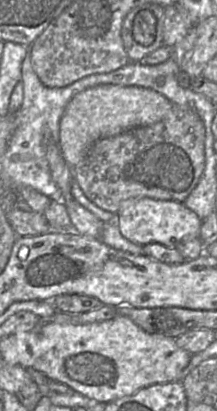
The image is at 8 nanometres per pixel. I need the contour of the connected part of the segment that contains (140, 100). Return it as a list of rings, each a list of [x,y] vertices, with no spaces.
[[[110,84],[87,88],[72,97],[61,117],[59,147],[62,155],[67,164],[74,168],[97,140],[159,122],[172,106],[166,97],[150,88]]]

